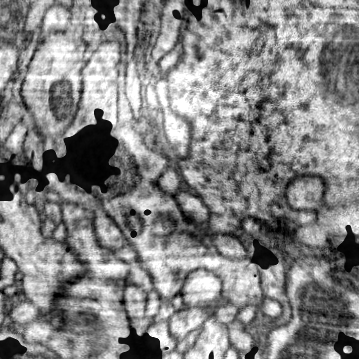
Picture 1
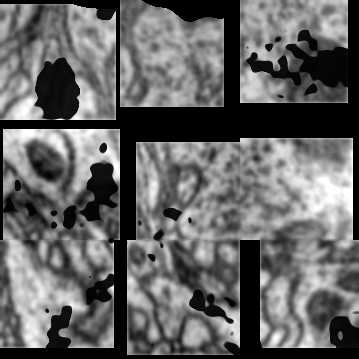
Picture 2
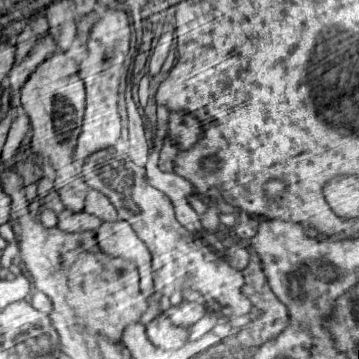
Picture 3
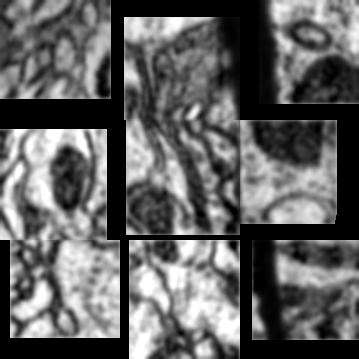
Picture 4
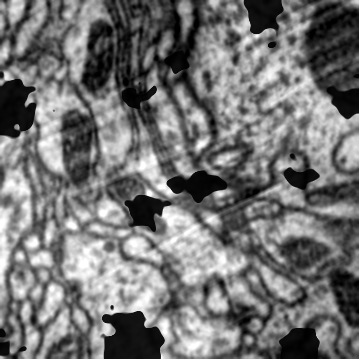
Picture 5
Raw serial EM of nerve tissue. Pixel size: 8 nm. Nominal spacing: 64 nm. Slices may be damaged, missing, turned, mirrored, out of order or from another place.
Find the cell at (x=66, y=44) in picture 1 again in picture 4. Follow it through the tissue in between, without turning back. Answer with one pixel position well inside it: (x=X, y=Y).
(x=60, y=158)

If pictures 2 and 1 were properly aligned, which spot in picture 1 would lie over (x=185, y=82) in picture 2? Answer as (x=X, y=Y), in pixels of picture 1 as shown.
(x=222, y=62)

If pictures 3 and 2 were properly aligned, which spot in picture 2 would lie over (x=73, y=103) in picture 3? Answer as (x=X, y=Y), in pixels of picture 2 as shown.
(x=55, y=153)

